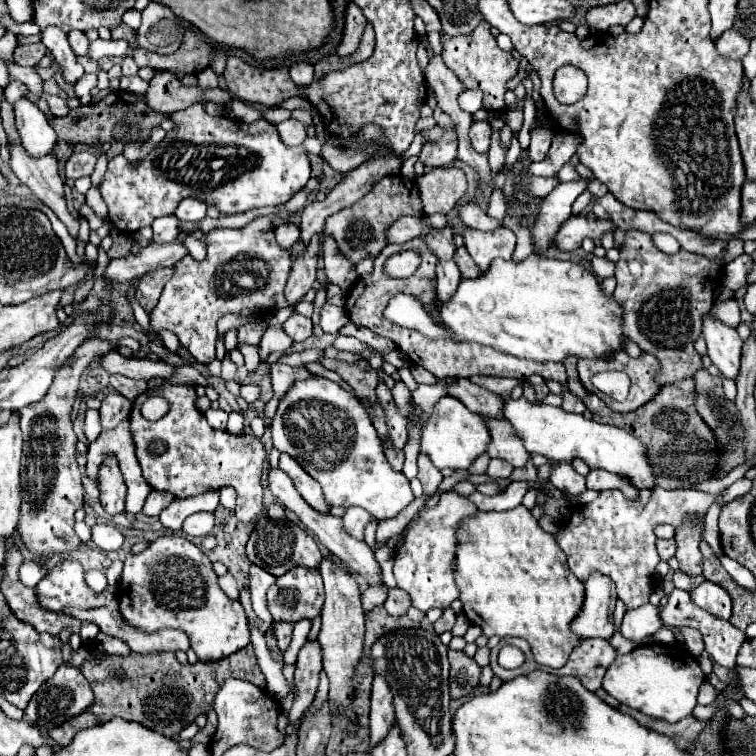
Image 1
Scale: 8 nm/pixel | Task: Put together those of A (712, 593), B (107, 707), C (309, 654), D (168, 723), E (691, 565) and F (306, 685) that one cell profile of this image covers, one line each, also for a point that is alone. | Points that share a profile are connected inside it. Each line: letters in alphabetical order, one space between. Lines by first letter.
A
B D
C F
E

